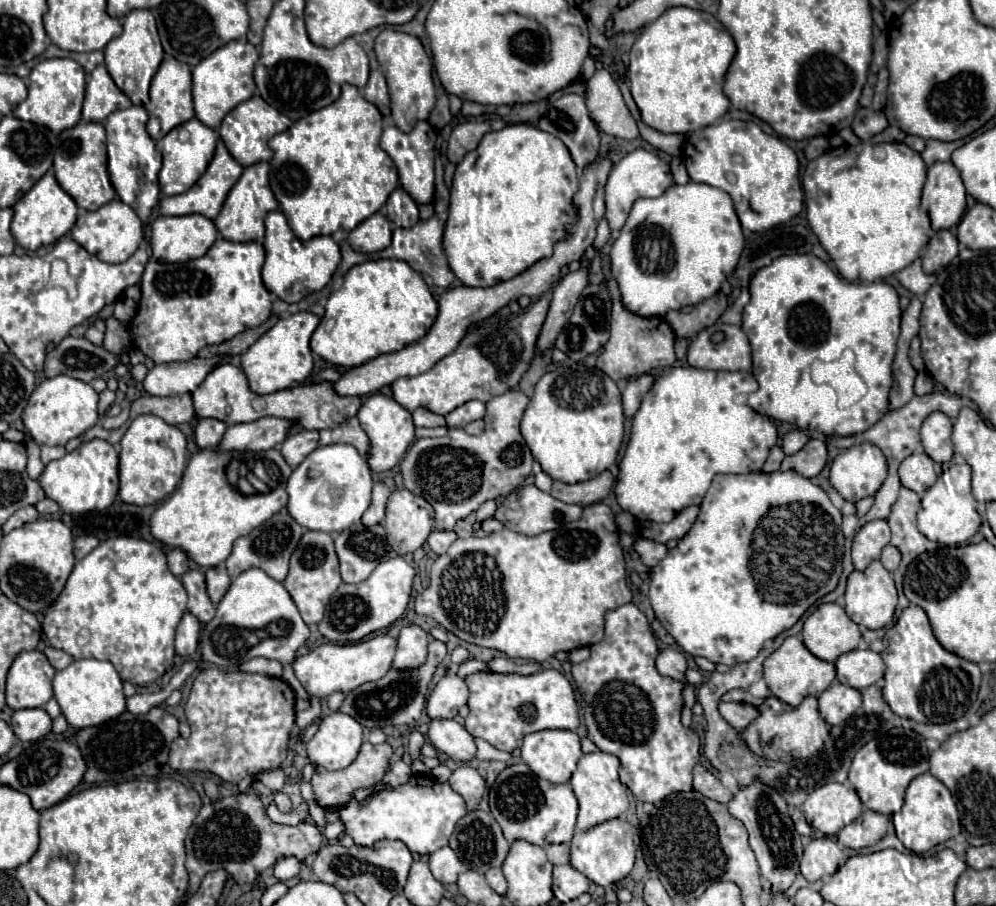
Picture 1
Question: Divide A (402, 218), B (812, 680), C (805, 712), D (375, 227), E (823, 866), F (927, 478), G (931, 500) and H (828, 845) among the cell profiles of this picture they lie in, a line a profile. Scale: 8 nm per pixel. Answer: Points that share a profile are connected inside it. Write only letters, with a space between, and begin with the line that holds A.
A
B
C
D
E H
F
G

